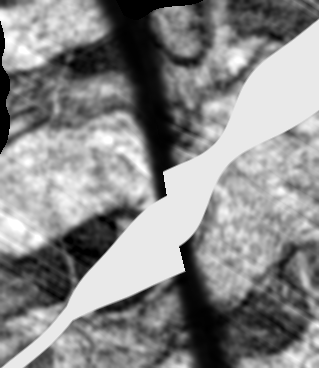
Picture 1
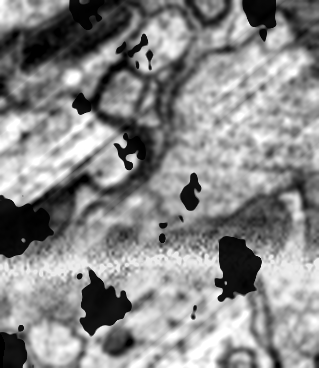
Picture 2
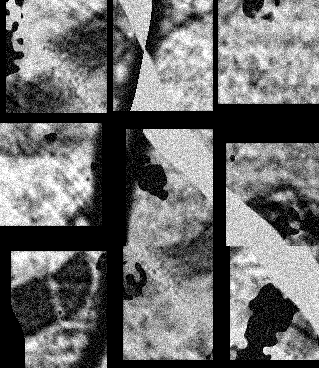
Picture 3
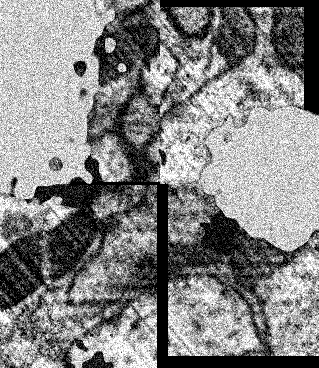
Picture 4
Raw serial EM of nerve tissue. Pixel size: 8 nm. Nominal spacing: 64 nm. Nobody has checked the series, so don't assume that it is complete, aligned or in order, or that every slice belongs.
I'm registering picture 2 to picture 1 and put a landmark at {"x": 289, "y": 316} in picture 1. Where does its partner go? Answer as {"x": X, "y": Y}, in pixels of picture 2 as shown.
{"x": 272, "y": 229}

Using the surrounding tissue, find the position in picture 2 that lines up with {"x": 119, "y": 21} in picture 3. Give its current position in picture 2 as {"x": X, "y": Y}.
{"x": 135, "y": 0}

